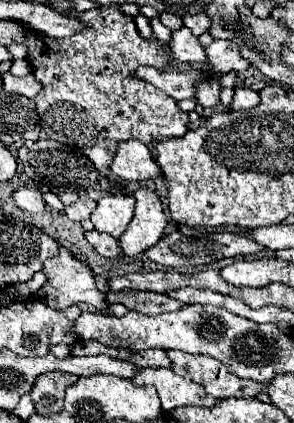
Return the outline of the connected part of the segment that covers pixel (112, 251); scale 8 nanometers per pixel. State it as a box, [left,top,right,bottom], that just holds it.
[86,232,120,258]

